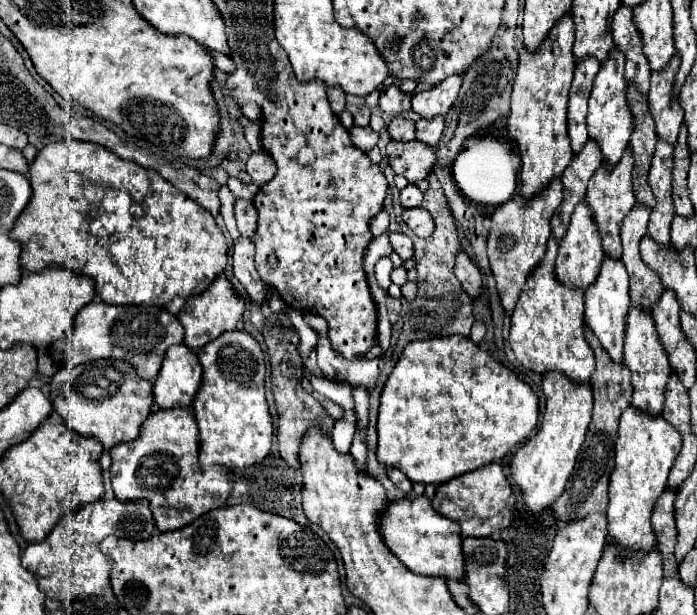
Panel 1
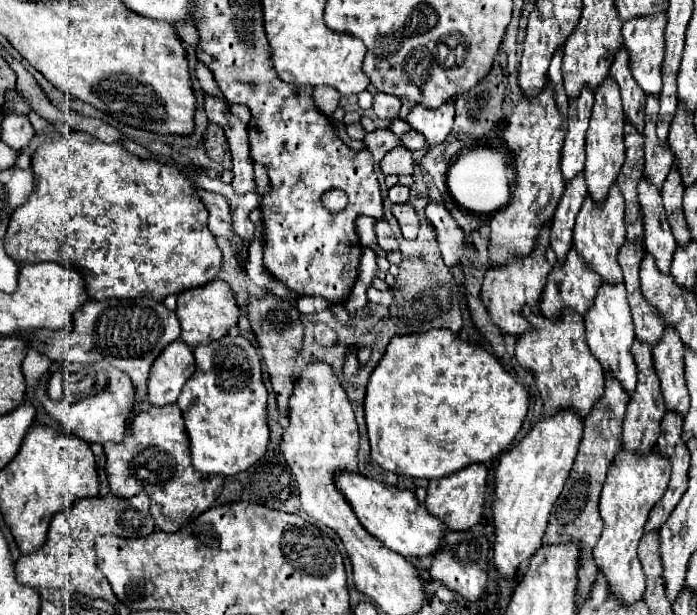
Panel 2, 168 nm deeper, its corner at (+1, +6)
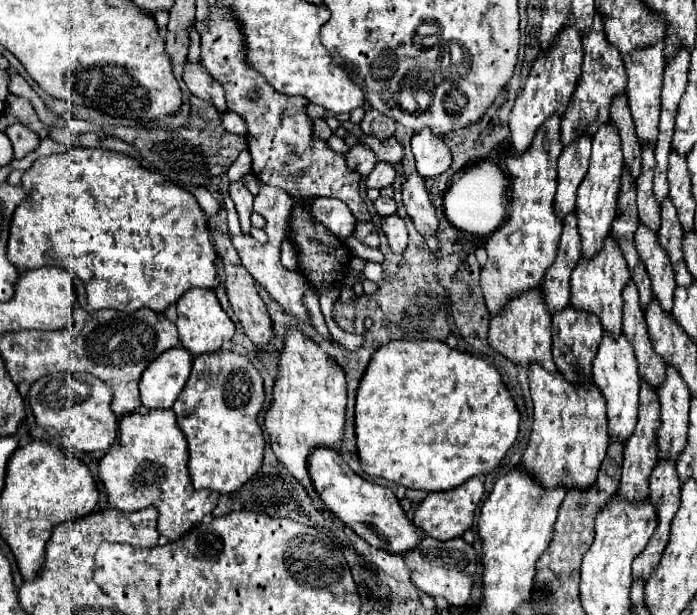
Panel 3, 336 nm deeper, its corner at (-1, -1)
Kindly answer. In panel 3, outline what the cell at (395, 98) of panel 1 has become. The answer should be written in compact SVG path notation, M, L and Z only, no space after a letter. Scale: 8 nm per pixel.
M371 108L369 112L365 112L365 118L361 120L359 126L361 126L363 134L375 136L375 138L379 138L379 140L387 140L387 138L391 138L393 132L395 132L395 120L383 116L381 112L377 112L377 110L373 110L373 108Z

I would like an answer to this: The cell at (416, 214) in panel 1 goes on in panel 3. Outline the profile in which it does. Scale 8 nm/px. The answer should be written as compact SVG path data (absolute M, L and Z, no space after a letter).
M397 214L381 218L381 232L387 236L389 248L393 252L403 252L407 248L407 228Z

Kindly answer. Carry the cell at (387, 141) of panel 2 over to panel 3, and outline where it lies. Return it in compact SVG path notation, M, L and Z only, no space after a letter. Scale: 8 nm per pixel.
M361 144L349 148L349 152L345 156L347 156L347 166L351 170L359 172L361 176L367 176L367 172L371 172L371 168L377 164L375 154L367 146L361 146Z

